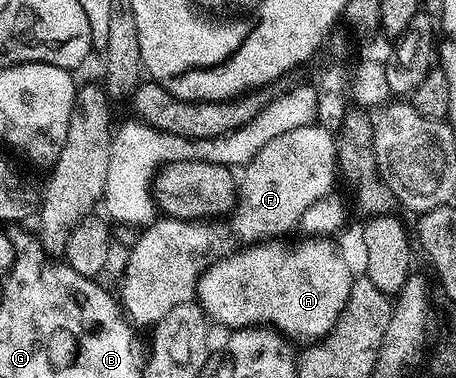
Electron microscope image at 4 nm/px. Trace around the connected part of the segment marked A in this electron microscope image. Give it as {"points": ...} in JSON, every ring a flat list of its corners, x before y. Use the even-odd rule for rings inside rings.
{"points":[[304,238,301,244,284,243,288,242,254,244,209,265,200,276,195,299,213,325,221,324,228,330,271,326,292,342,319,342,332,331,352,289,351,266,327,239]]}

